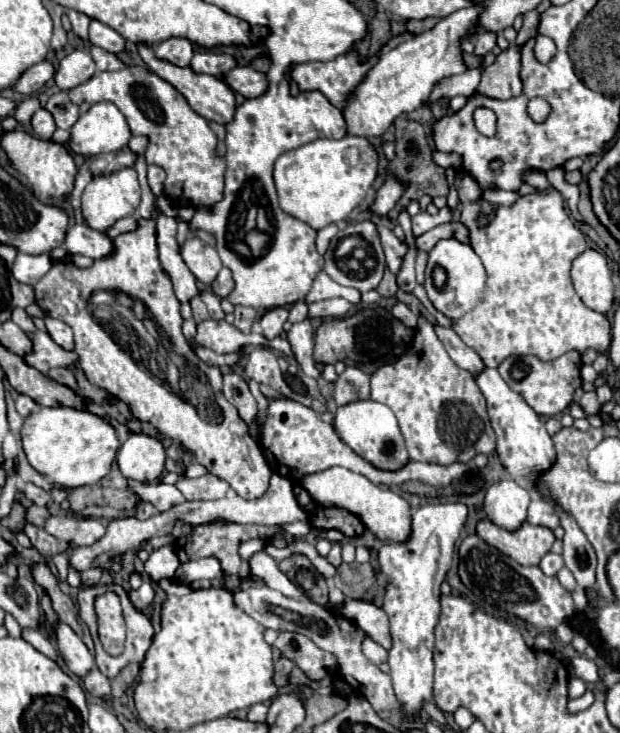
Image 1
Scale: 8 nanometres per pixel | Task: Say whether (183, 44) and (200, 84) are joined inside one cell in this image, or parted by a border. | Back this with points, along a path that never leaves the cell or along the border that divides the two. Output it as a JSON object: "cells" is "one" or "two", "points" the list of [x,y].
{"cells":"two","points":[[152,46],[153,51],[155,52],[155,57],[157,57],[157,59],[168,61],[169,63],[176,65],[177,67],[189,66]]}

